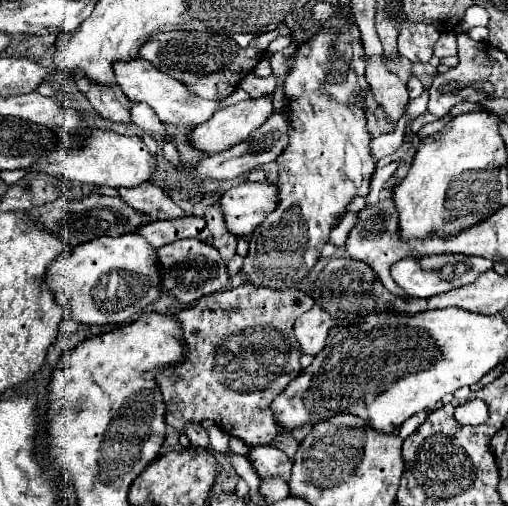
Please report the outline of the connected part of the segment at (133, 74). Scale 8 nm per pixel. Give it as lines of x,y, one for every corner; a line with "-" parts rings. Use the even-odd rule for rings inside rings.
136,57
132,61
116,61
114,75
116,75
116,83
128,95
130,101
148,103
156,111
160,121
172,123
176,127
196,127
196,125
208,121
214,115
214,111
218,109
216,101
206,101
198,95
188,93
182,83
178,83
174,77
158,71
152,63
148,63
142,57

